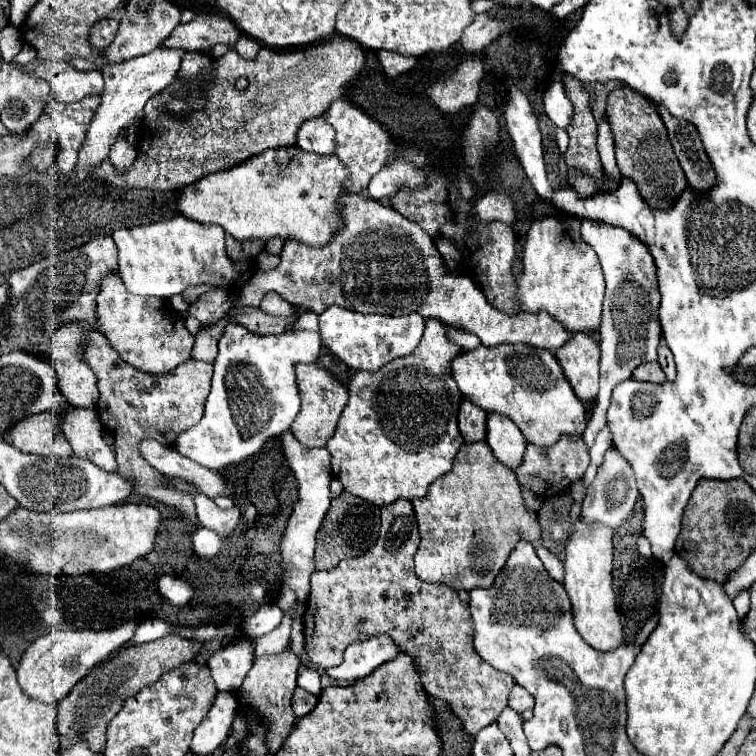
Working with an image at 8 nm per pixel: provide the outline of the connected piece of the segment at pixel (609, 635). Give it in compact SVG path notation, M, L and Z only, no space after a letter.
M577 518L573 534L565 546L563 586L573 604L575 628L583 640L597 650L615 650L623 642L623 630L613 594L613 530L601 522L587 524Z

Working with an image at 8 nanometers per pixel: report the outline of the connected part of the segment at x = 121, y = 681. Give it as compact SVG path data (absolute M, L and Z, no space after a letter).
M163 636L139 646L127 646L115 658L91 670L91 674L87 674L57 706L57 730L61 736L61 748L85 742L95 754L103 754L107 724L121 710L123 702L137 694L141 688L159 680L165 672L177 668L181 662L193 660L197 652L199 644L193 640L183 640L179 636Z

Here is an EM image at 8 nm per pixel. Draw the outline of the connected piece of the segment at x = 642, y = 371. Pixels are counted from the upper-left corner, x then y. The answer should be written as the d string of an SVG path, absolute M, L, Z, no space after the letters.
M649 362L649 364L641 364L639 368L635 368L635 374L633 374L635 380L643 380L643 382L655 382L655 384L663 384L667 378L665 378L665 372L661 370L659 362Z

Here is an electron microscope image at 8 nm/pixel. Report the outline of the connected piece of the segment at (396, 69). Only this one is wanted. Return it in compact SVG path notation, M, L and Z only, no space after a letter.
M379 52L379 62L383 66L383 72L389 78L395 78L407 70L411 70L417 62L413 56L395 56L395 52Z

